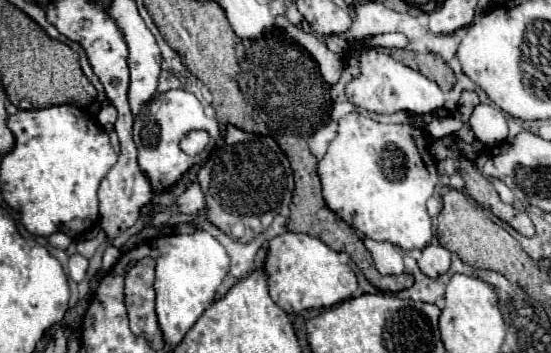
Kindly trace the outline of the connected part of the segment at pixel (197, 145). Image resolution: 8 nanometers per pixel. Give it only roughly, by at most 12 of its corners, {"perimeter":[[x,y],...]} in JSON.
{"perimeter":[[192,130],[180,140],[182,152],[196,156],[204,150],[208,134]]}

